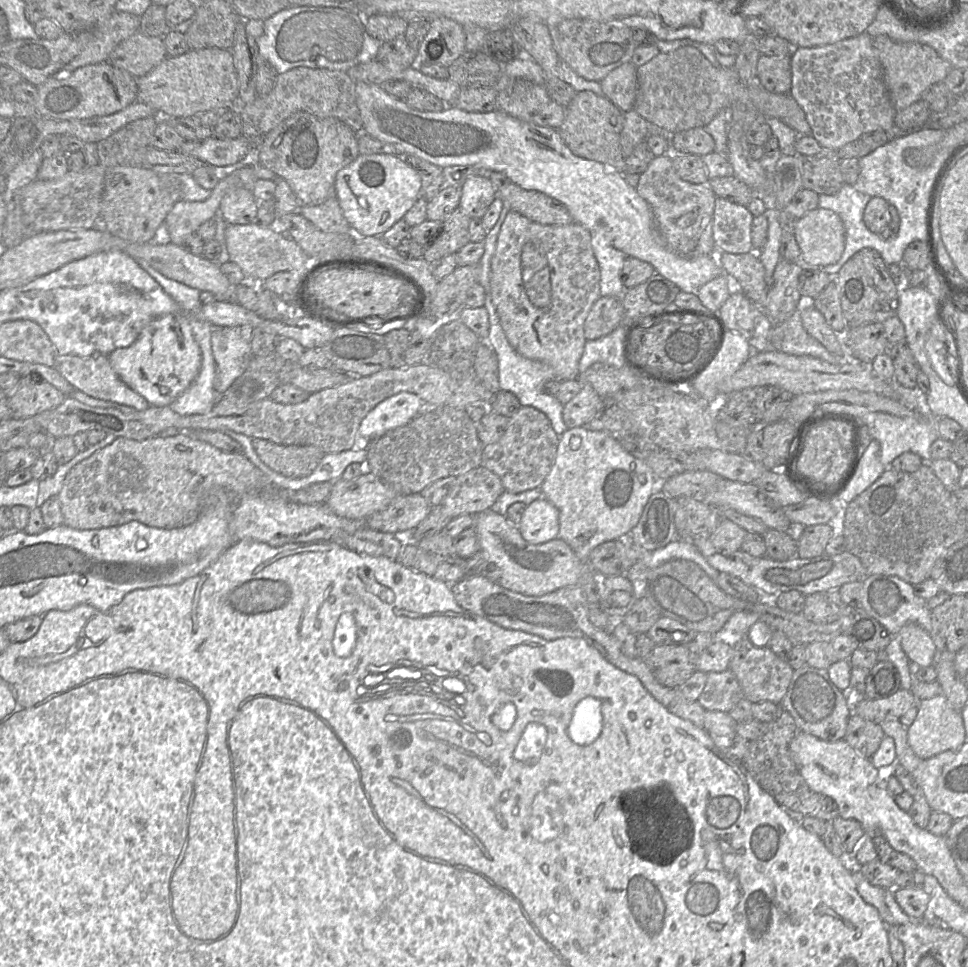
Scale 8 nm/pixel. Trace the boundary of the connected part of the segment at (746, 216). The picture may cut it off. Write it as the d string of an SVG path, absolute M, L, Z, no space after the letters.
M717 197L713 220L716 250L732 254L754 252L751 237L753 218L747 206Z

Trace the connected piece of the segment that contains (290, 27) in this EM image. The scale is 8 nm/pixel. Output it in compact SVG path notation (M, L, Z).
M290 6L264 20L264 32L256 39L256 43L260 58L270 64L277 74L281 74L296 67L319 68L347 72L350 68L358 64L376 59L377 52L382 42L368 34L366 31L366 18L357 10L347 10L339 7L326 6Z

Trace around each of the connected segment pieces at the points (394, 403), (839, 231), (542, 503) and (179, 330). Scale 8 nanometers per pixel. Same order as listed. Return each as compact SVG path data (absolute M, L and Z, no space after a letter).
M400 392L376 405L361 421L359 440L371 441L399 428L419 414L423 401L410 392Z
M816 208L792 226L796 242L801 249L804 266L833 265L845 249L845 227L840 216L830 209Z
M545 498L527 505L518 530L523 539L530 544L543 544L558 538L559 512Z
M184 313L167 314L149 322L128 347L108 355L111 367L119 378L141 395L150 406L169 406L196 378L201 368L201 351Z

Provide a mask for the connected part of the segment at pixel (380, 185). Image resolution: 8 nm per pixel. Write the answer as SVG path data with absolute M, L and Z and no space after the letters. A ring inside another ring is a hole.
M360 154L352 163L341 169L335 180L335 196L342 213L354 234L367 237L380 237L397 221L403 219L406 212L420 197L421 178L405 161L403 156L392 154Z

